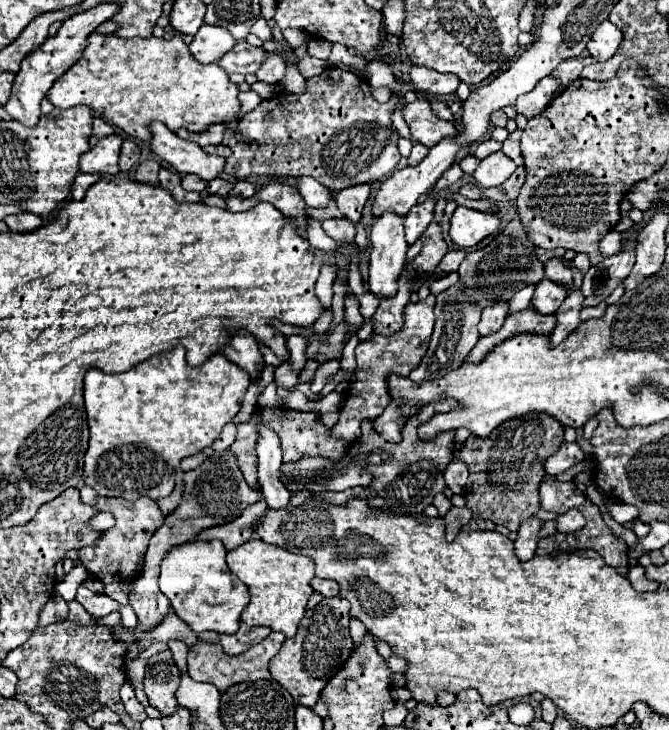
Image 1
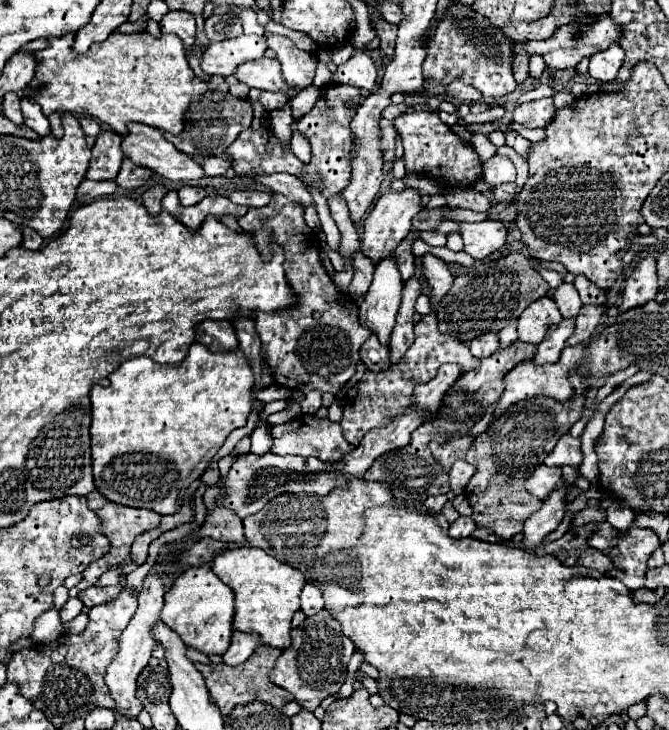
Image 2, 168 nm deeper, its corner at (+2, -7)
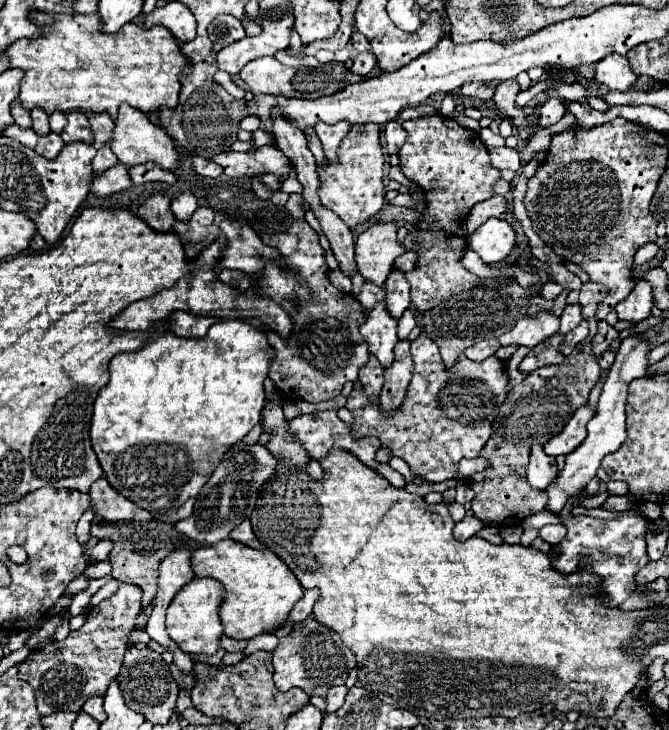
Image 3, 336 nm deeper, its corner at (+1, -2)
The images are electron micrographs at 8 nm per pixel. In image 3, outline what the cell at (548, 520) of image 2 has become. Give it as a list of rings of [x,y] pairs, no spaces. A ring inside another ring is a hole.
[[[624,338],[622,346],[616,354],[616,360],[606,376],[600,400],[598,400],[598,414],[588,422],[588,436],[582,442],[580,448],[576,448],[572,454],[566,456],[566,466],[564,470],[558,474],[556,482],[552,482],[546,488],[548,494],[548,506],[546,510],[550,510],[552,514],[556,514],[560,508],[564,508],[564,502],[578,494],[580,490],[586,488],[586,484],[596,476],[596,470],[600,468],[600,462],[606,454],[616,452],[622,442],[626,440],[626,414],[624,414],[624,406],[626,406],[626,394],[628,394],[628,384],[636,378],[646,376],[648,370],[648,352],[650,352],[650,344],[644,338]]]

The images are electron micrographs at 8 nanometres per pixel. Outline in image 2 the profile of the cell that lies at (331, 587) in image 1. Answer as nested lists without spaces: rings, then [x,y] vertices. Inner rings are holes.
[[[307,583],[301,591],[301,609],[307,617],[311,617],[323,609],[323,595],[313,583]]]

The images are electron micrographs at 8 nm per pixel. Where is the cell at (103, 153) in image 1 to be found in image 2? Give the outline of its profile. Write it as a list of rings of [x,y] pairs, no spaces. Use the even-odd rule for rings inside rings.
[[[101,131],[91,151],[93,151],[93,157],[85,177],[91,181],[115,179],[123,161],[121,137],[115,131]]]

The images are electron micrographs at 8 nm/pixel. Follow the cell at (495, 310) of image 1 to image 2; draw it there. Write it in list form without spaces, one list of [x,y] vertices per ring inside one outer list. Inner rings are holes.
[[[485,333],[485,335],[475,337],[469,347],[471,347],[473,357],[483,359],[483,357],[491,355],[495,349],[499,349],[499,337],[497,337],[497,333]]]

